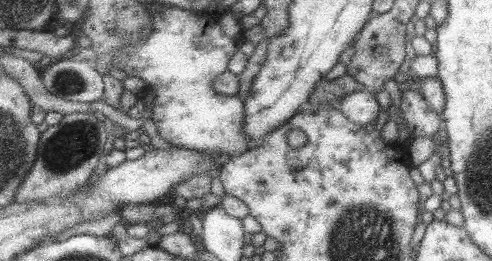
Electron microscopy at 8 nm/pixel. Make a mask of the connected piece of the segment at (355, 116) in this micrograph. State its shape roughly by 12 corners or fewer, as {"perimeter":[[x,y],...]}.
{"perimeter":[[349,93],[339,108],[364,127],[382,109],[374,94]]}

